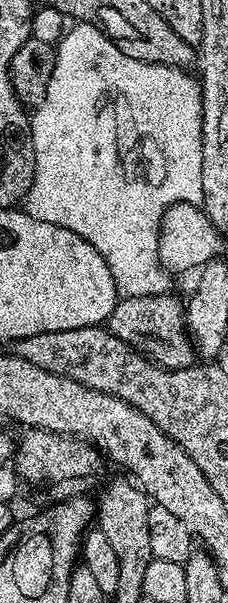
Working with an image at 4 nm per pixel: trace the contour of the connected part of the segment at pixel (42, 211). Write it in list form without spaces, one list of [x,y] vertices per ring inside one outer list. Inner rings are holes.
[[[74,23],[55,45],[57,61],[51,74],[51,86],[47,86],[47,98],[37,105],[31,116],[33,125],[33,149],[35,150],[35,174],[29,192],[23,201],[23,211],[39,222],[51,222],[60,228],[79,234],[109,263],[117,283],[118,293],[128,296],[164,296],[170,291],[169,276],[161,265],[159,250],[159,221],[174,204],[200,206],[203,202],[203,150],[201,149],[201,85],[189,77],[188,71],[162,64],[148,64],[131,58],[114,41],[95,26]]]

